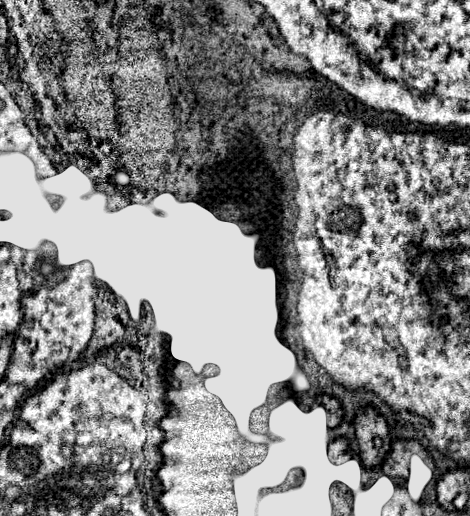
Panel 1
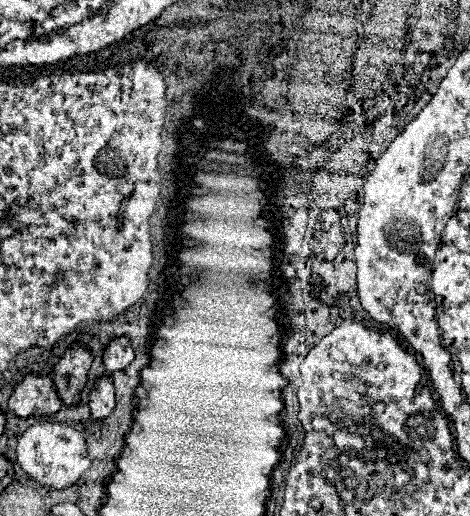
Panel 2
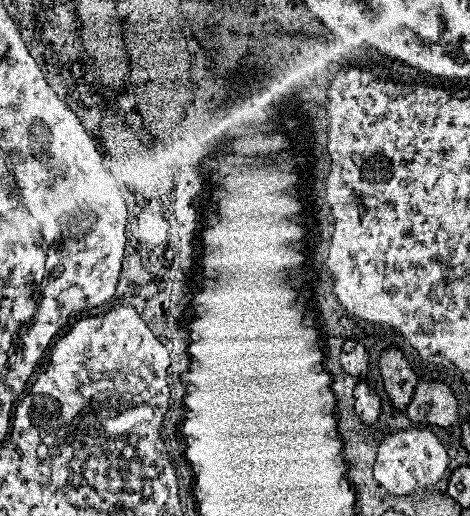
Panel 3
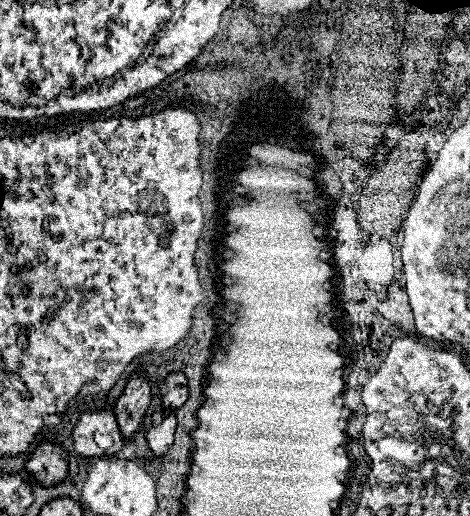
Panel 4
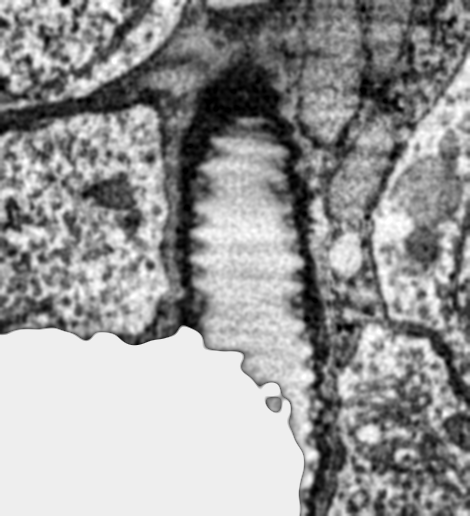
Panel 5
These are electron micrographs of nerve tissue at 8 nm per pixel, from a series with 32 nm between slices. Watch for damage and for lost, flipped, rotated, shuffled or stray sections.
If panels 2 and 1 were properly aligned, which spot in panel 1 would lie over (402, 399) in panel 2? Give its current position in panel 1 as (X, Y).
(40, 434)

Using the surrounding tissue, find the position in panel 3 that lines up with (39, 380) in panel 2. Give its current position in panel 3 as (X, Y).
(429, 392)

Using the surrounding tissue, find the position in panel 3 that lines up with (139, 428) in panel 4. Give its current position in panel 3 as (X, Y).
(390, 393)

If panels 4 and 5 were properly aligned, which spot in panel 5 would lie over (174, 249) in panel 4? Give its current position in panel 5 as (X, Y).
(143, 241)

